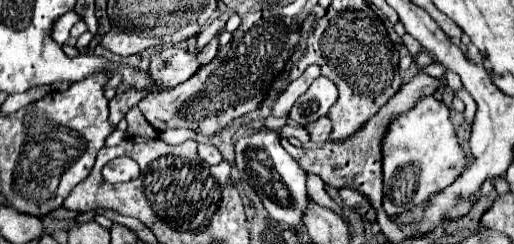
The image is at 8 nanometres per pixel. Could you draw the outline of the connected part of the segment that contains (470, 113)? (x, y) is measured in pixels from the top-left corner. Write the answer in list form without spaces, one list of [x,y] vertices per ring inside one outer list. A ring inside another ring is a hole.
[[[461,88],[459,92],[455,92],[455,96],[459,96],[463,100],[463,104],[465,104],[465,118],[473,120],[473,116],[475,116],[475,100],[471,98],[471,94],[465,88]]]

